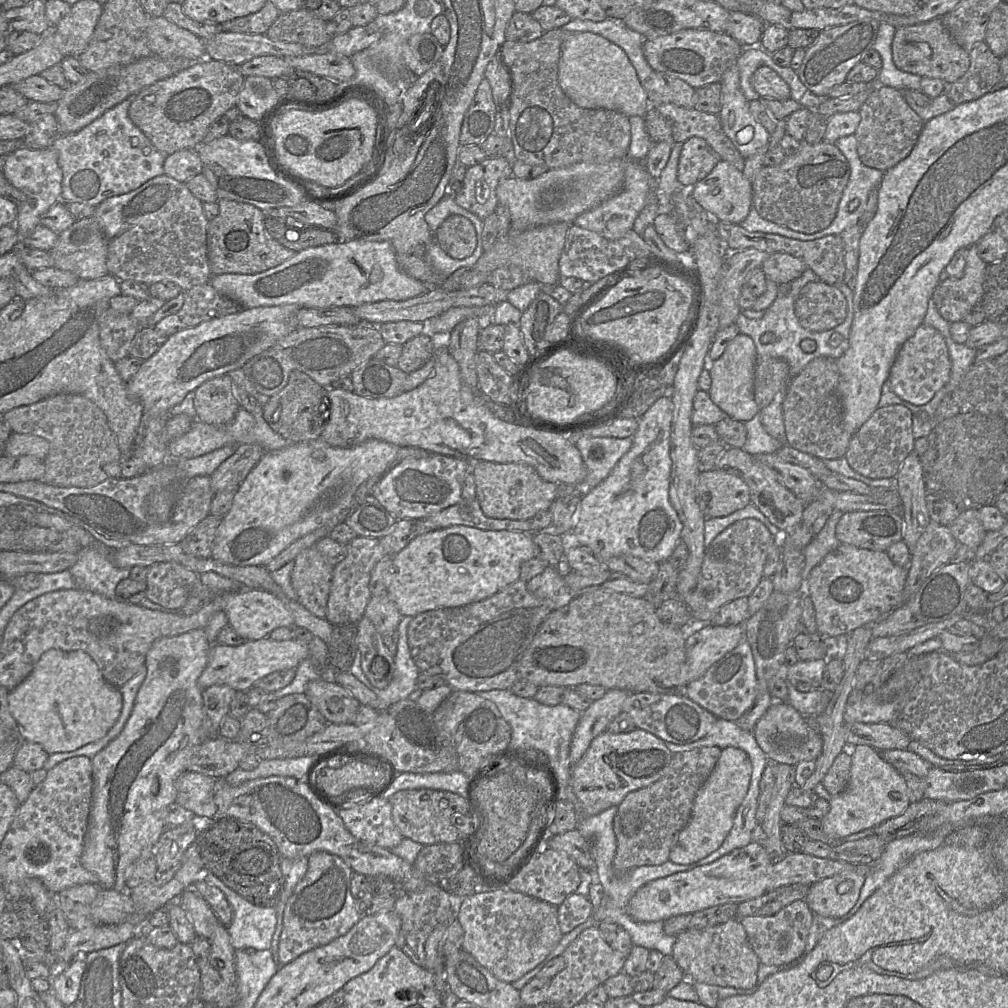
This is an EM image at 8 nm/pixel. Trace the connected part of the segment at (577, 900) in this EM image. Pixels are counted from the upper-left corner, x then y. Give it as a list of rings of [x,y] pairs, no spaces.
[[[577,893],[570,894],[557,909],[562,935],[571,932],[593,915],[593,908],[588,898]]]

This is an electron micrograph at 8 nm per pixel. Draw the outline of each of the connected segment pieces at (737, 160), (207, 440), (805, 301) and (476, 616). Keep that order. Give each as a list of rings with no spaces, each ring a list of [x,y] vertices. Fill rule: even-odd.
[[[673,103],[652,107],[655,107],[670,125],[671,138],[675,143],[684,143],[691,137],[702,138],[722,161],[731,163],[740,171],[743,170],[746,159],[725,134],[718,115]]]
[[[189,392],[182,402],[175,406],[171,412],[184,413],[193,418],[194,424],[191,429],[181,437],[173,440],[168,445],[168,453],[179,458],[196,458],[207,453],[213,452],[225,446],[234,446],[239,444],[258,444],[267,451],[280,450],[291,442],[275,432],[263,418],[263,408],[260,413],[249,413],[243,408],[239,408],[235,417],[227,424],[212,425],[197,420],[194,407],[194,392]]]
[[[821,280],[807,283],[795,301],[795,314],[801,326],[822,332],[842,324],[848,303],[844,294]]]
[[[519,579],[480,602],[439,608],[413,617],[408,644],[421,672],[441,675],[453,690],[508,690],[518,679],[518,665],[526,648],[551,609]]]

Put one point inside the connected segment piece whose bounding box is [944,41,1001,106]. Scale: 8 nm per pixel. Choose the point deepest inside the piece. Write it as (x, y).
(983, 74)

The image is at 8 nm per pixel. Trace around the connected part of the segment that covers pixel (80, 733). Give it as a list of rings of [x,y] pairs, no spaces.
[[[52,648],[41,655],[25,680],[9,691],[8,704],[25,741],[39,744],[49,755],[71,752],[103,738],[120,715],[122,695],[104,679],[86,652]]]

